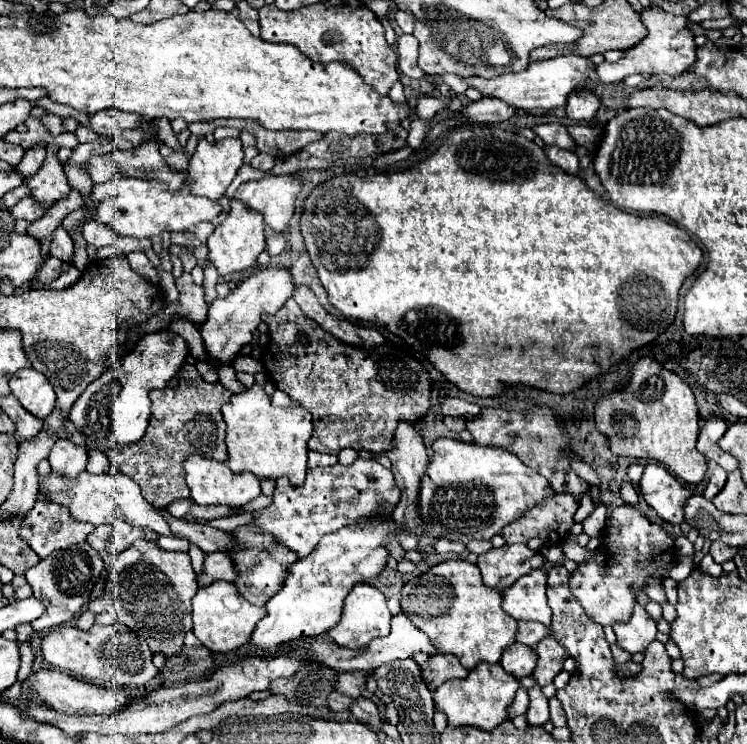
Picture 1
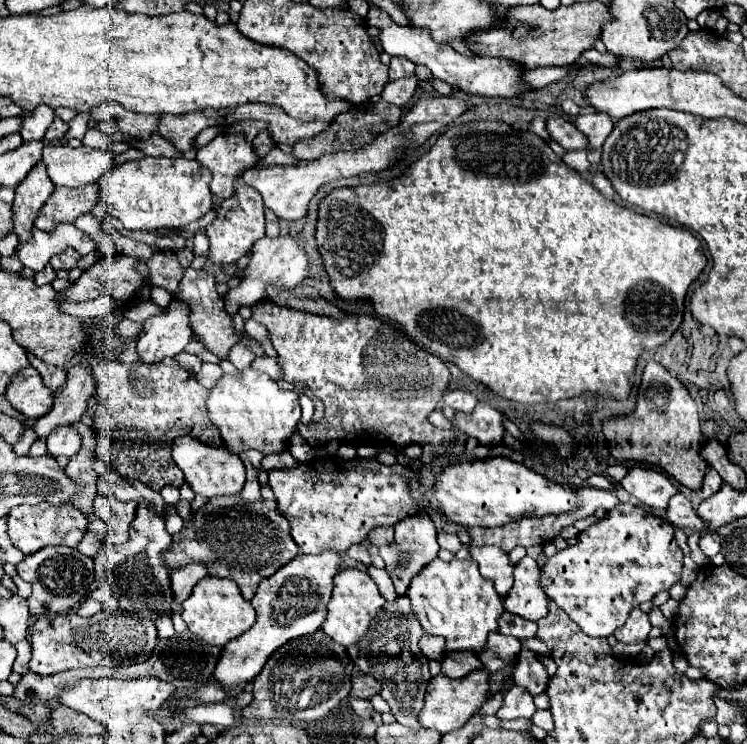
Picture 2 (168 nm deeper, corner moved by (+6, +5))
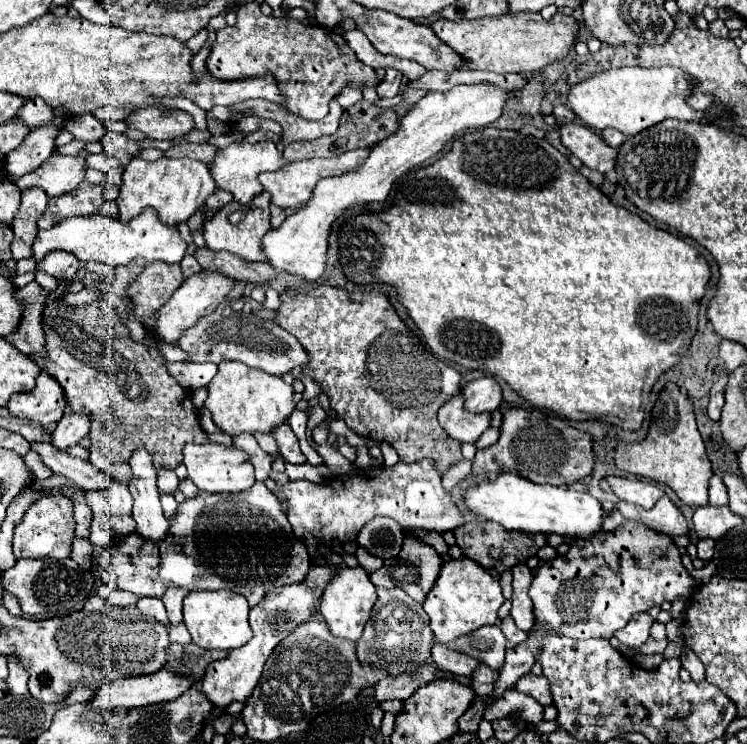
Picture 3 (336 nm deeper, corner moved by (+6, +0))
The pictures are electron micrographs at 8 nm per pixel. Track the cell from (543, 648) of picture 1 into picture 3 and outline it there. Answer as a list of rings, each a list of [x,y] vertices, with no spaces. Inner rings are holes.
[[[528,673],[516,683],[516,689],[524,695],[534,697],[544,707],[552,703],[552,695],[548,693],[548,681],[544,681],[544,677],[536,677],[536,675]]]

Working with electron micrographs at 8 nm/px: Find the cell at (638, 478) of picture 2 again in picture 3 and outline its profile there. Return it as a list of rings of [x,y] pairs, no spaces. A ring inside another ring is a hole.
[[[606,477],[612,493],[626,503],[652,509],[654,503],[664,495],[664,489],[646,479],[624,479],[624,477]]]

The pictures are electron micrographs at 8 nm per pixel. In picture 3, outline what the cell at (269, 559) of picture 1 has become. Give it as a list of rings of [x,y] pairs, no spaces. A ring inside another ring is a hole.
[[[256,483],[252,489],[242,493],[204,493],[200,491],[192,499],[184,499],[170,519],[170,531],[160,539],[152,541],[140,537],[140,533],[128,533],[114,537],[112,543],[98,557],[100,579],[112,587],[136,593],[140,597],[162,599],[164,591],[172,585],[188,587],[190,591],[218,591],[228,589],[248,599],[250,607],[258,605],[260,599],[282,585],[300,583],[310,569],[310,557],[306,545],[292,533],[286,515],[280,509],[278,497],[268,491],[264,483]]]

